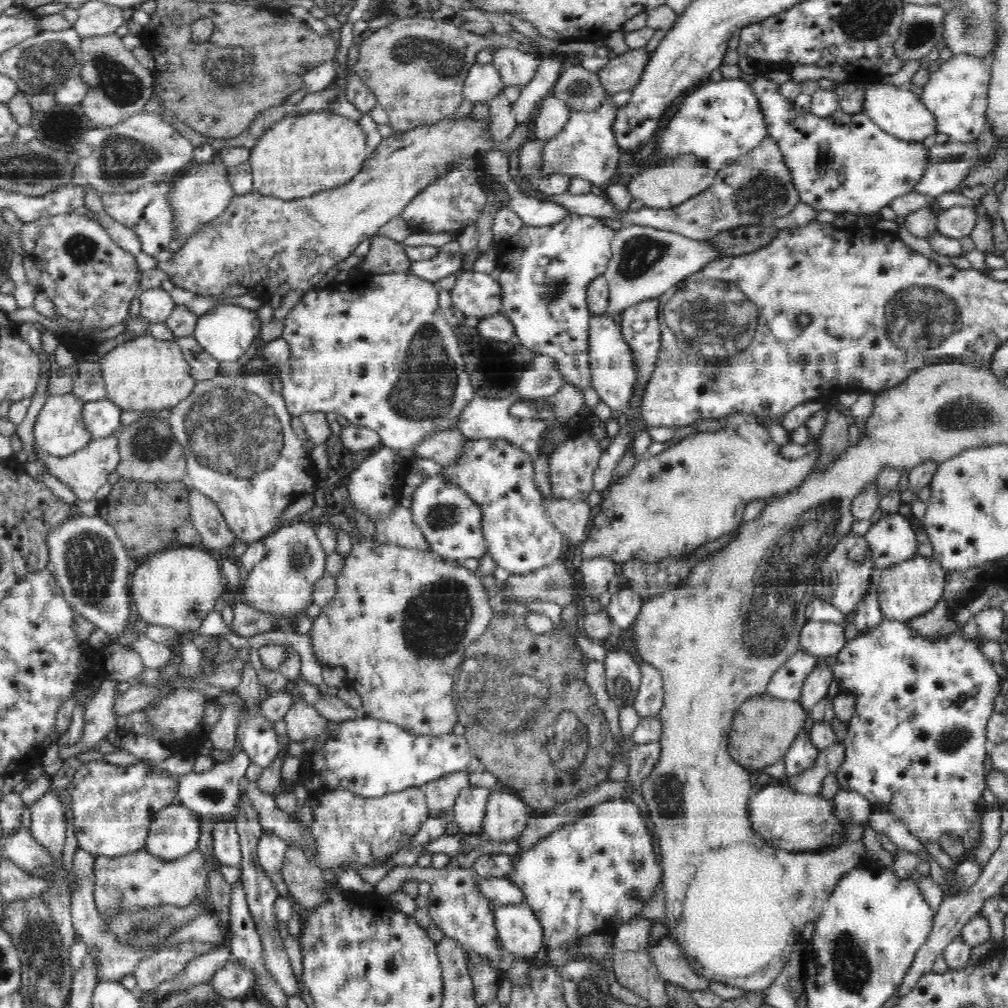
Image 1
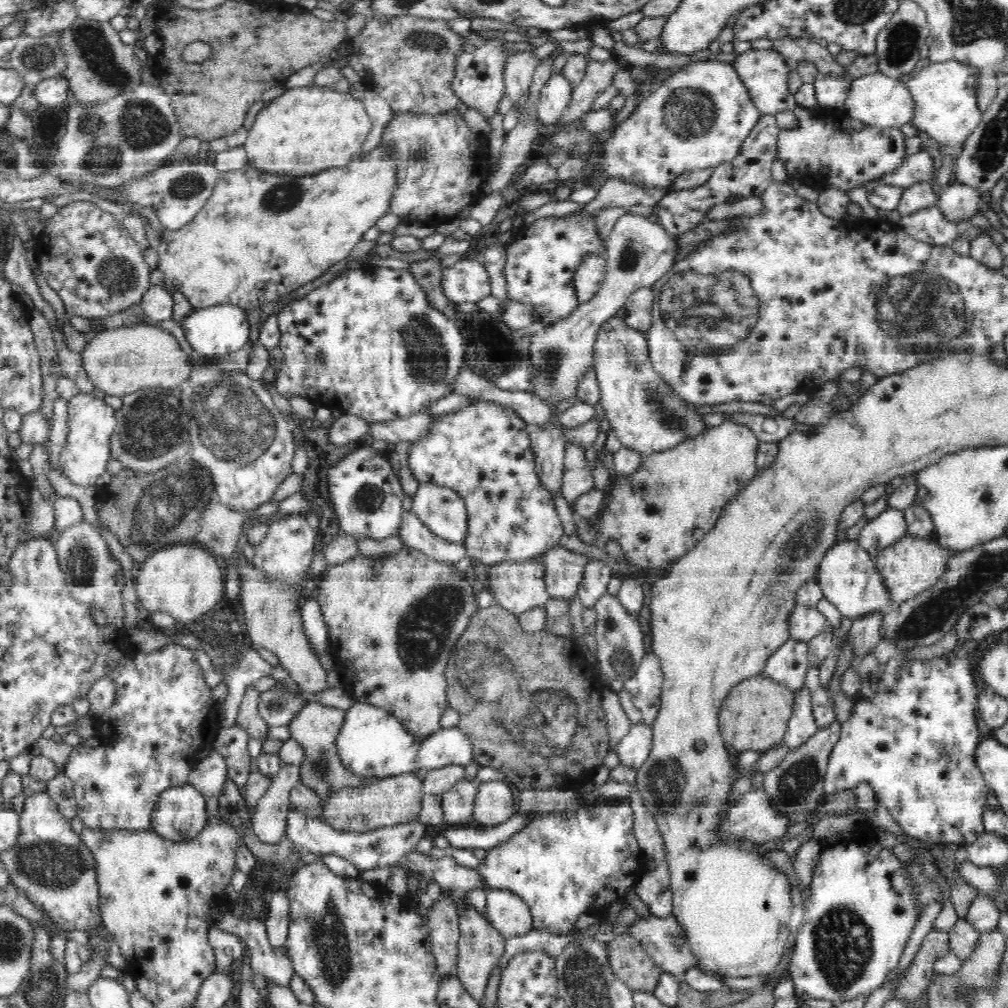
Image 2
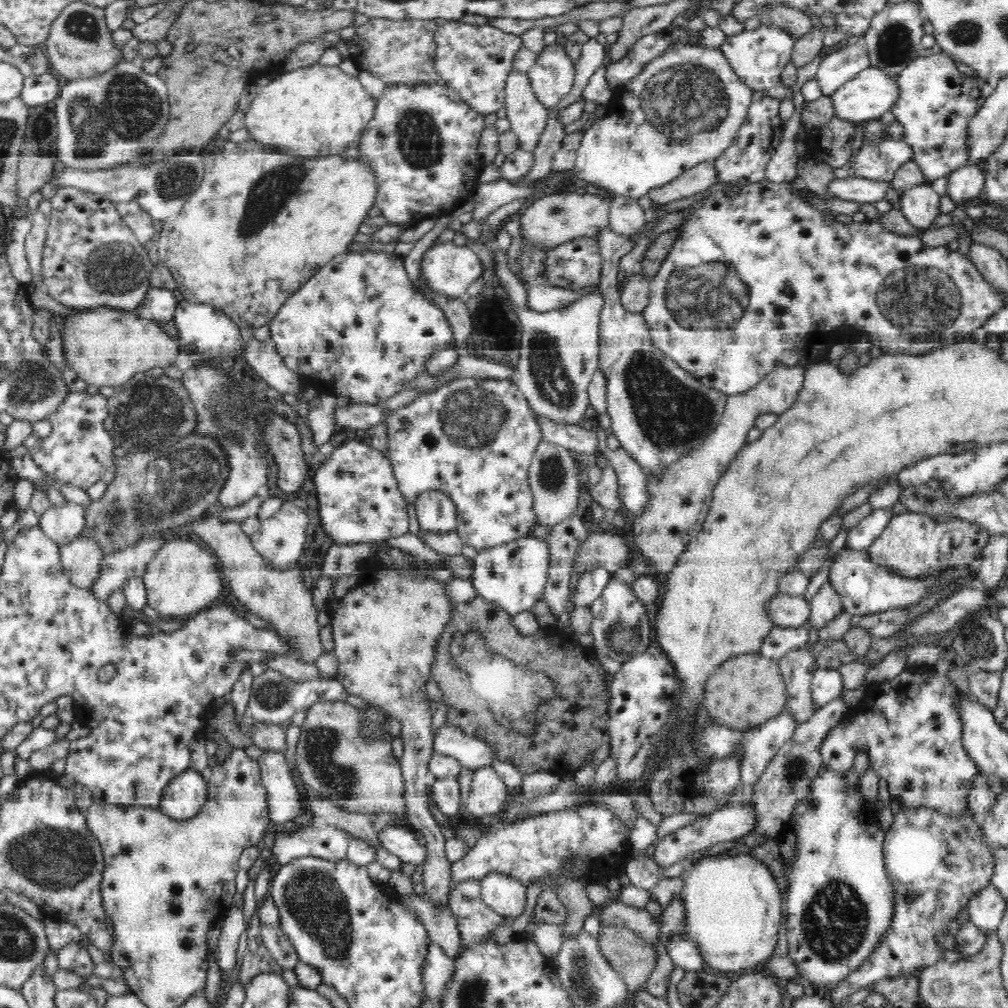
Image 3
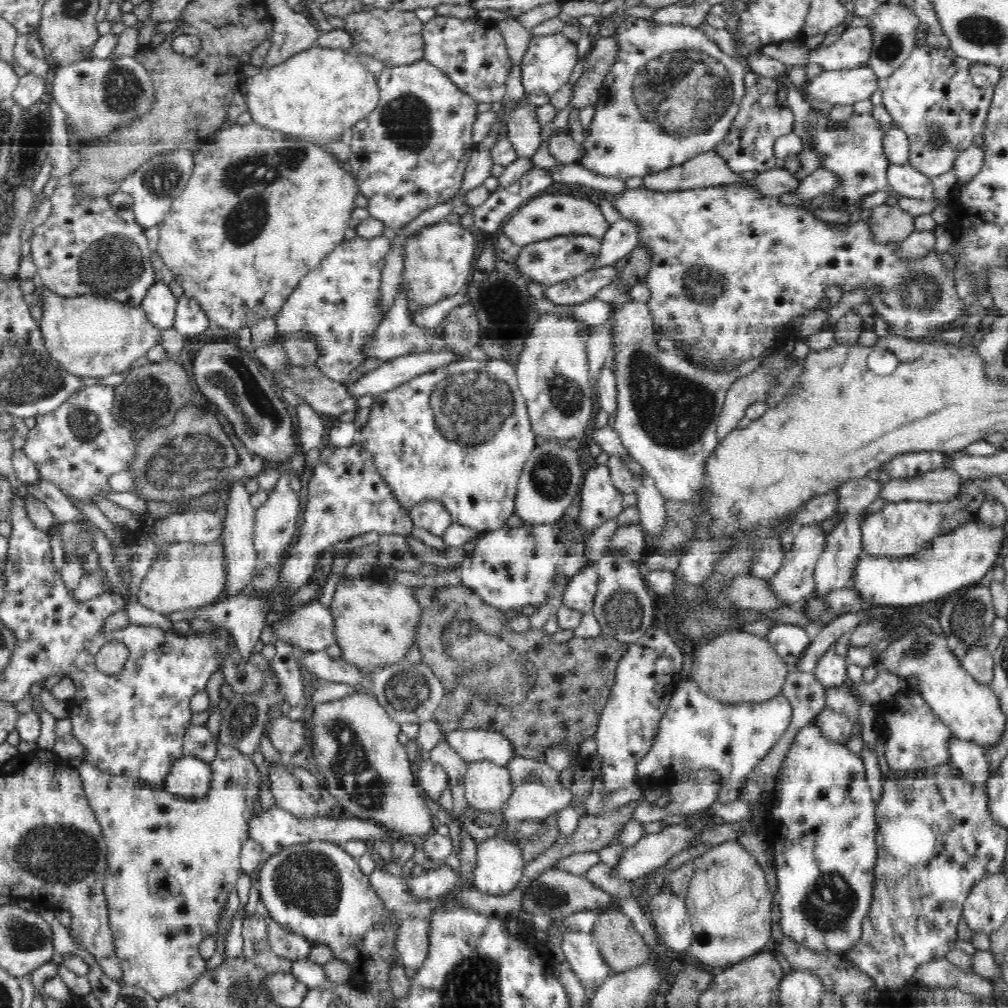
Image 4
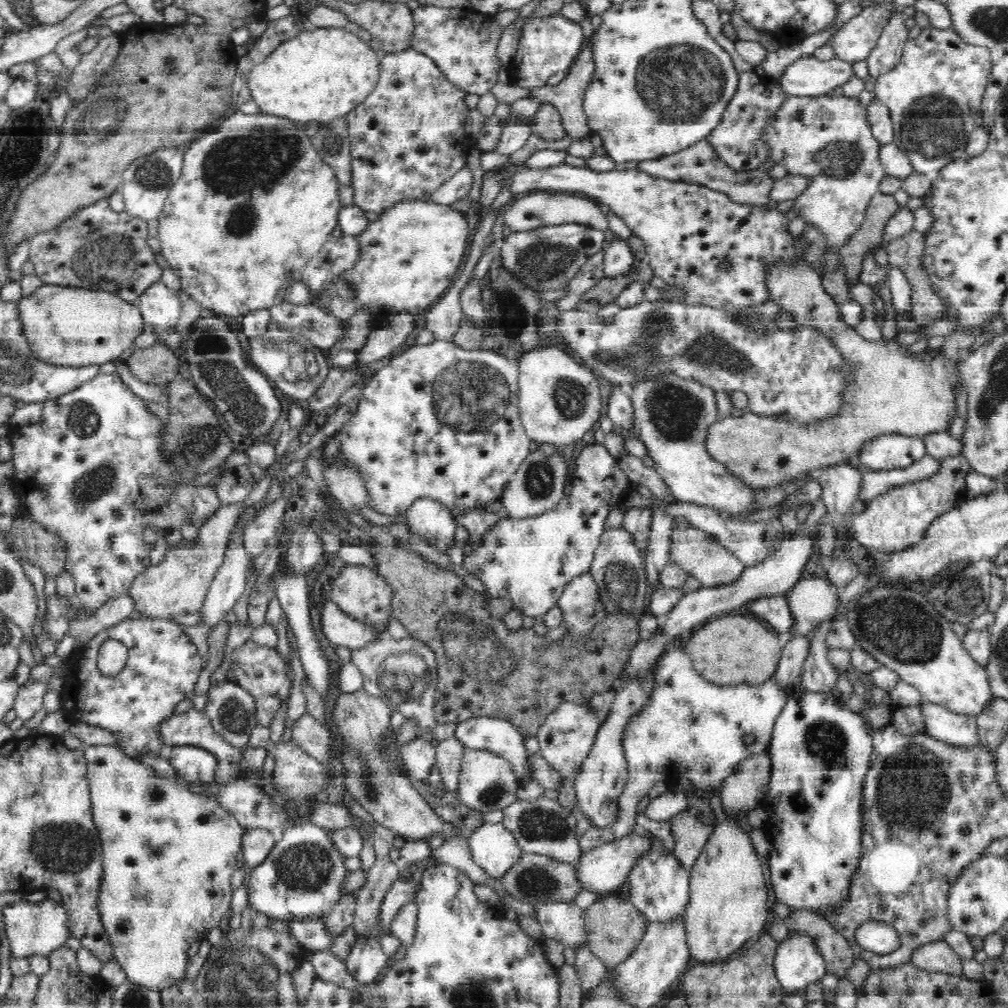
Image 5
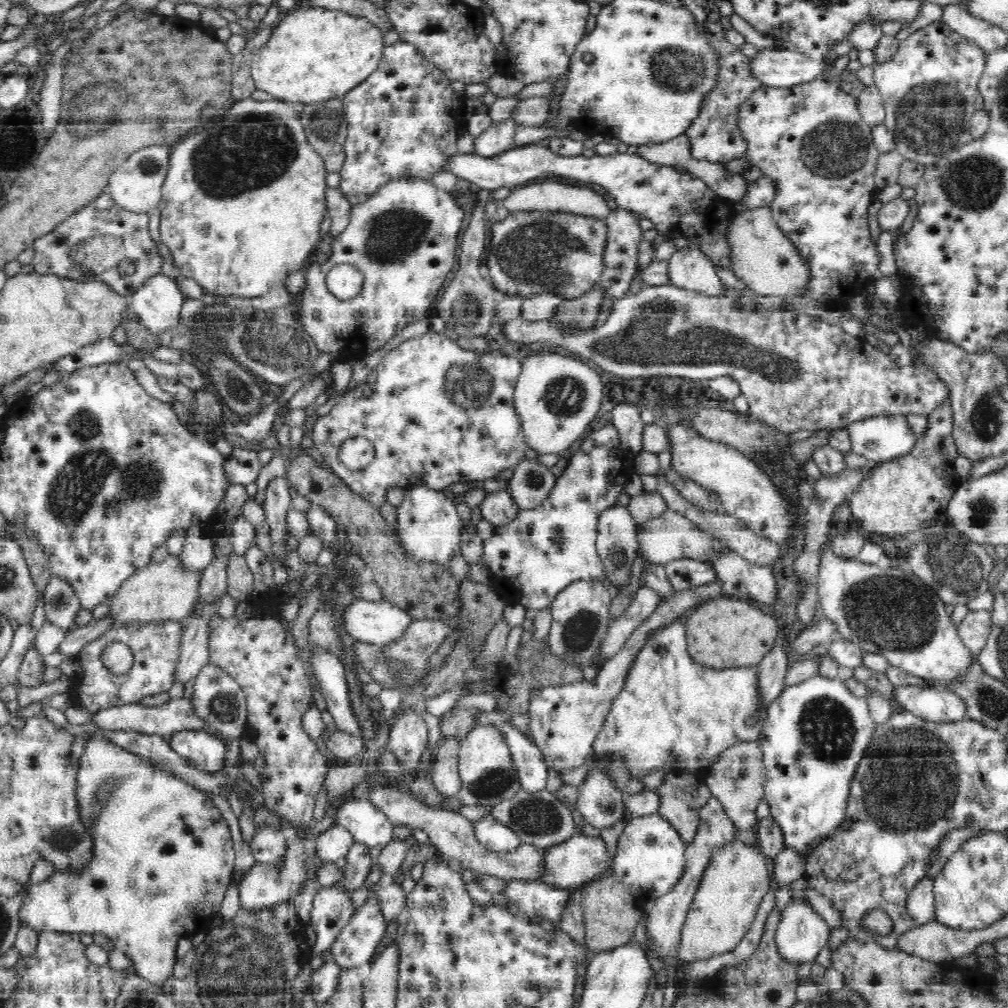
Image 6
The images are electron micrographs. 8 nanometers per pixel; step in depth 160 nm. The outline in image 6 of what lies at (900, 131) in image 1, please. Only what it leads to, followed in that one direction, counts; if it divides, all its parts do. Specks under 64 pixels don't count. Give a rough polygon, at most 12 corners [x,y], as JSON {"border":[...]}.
{"border":[[790,49],[760,50],[750,74],[774,88],[820,78],[824,60]]}

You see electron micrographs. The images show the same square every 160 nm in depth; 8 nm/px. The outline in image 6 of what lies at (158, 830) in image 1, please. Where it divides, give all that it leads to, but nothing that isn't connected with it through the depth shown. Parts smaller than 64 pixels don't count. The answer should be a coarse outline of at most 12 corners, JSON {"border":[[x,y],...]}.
{"border":[[180,730],[171,748],[191,767],[223,772],[227,744],[204,730]]}

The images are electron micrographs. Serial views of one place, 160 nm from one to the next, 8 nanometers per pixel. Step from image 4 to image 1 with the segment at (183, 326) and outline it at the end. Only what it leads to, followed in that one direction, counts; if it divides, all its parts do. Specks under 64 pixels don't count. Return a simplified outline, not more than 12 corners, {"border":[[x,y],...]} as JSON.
{"border":[[222,304],[193,337],[216,360],[238,360],[258,336],[255,306]]}

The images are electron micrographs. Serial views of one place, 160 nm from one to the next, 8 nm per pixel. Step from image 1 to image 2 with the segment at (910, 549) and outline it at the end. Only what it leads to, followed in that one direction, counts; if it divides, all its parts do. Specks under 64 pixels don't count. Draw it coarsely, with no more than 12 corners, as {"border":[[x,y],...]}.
{"border":[[887,508],[860,530],[874,558],[908,533],[903,511]]}

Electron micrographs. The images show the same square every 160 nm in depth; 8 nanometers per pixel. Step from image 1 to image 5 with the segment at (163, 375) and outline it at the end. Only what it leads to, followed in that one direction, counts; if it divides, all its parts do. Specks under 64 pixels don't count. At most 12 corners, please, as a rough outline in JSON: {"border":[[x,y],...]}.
{"border":[[42,284],[18,300],[37,359],[101,366],[144,330],[135,303]]}

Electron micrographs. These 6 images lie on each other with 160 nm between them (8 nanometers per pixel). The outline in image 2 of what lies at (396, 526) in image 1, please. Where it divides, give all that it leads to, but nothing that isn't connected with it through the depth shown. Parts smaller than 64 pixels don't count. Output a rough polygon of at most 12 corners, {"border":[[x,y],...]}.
{"border":[[410,510],[402,514],[398,537],[426,557],[457,564],[462,544],[448,543]]}

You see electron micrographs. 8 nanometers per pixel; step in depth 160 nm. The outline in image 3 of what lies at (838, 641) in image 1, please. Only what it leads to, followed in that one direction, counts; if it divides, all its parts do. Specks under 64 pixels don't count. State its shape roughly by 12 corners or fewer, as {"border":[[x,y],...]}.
{"border":[[778,594],[768,604],[779,627],[804,627],[810,603]]}

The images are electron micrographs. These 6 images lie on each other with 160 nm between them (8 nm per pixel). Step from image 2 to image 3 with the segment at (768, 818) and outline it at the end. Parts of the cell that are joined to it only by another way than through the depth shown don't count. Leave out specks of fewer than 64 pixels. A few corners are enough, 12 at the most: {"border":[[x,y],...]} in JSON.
{"border":[[726,805],[664,836],[654,861],[667,868],[756,831],[757,811]]}

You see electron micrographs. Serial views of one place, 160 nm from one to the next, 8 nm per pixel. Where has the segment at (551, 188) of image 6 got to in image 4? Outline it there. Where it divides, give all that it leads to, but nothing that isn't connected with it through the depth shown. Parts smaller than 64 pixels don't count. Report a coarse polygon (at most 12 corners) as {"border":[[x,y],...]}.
{"border":[[544,192],[501,228],[516,260],[556,236],[602,240],[610,225],[590,199]]}

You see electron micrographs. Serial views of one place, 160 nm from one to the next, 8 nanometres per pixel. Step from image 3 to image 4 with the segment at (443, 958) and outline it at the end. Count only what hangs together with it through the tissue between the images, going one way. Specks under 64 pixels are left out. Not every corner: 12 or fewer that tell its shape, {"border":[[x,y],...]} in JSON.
{"border":[[403,917],[396,949],[417,971],[428,954],[429,922]]}

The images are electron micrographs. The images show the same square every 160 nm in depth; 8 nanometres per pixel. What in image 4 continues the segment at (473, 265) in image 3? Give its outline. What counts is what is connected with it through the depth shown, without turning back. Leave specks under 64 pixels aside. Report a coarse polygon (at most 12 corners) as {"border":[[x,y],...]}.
{"border":[[460,223],[422,227],[404,246],[408,311],[470,284],[476,238]]}

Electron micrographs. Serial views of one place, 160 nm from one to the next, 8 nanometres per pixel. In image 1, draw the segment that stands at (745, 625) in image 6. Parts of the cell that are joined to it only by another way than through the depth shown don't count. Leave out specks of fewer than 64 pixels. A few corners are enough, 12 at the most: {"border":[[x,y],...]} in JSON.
{"border":[[768,694],[733,713],[727,752],[754,770],[804,731],[798,701]]}

